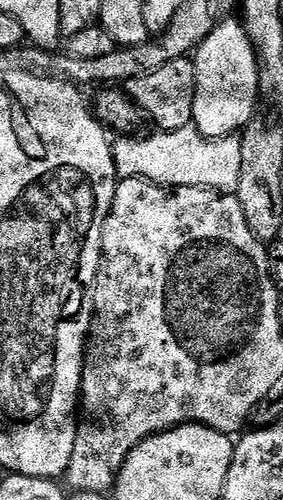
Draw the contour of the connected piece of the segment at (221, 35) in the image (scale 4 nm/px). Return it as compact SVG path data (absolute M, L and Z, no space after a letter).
M239 20L223 21L201 43L194 54L196 63L196 98L192 120L205 135L239 134L257 116L260 79L256 52Z

